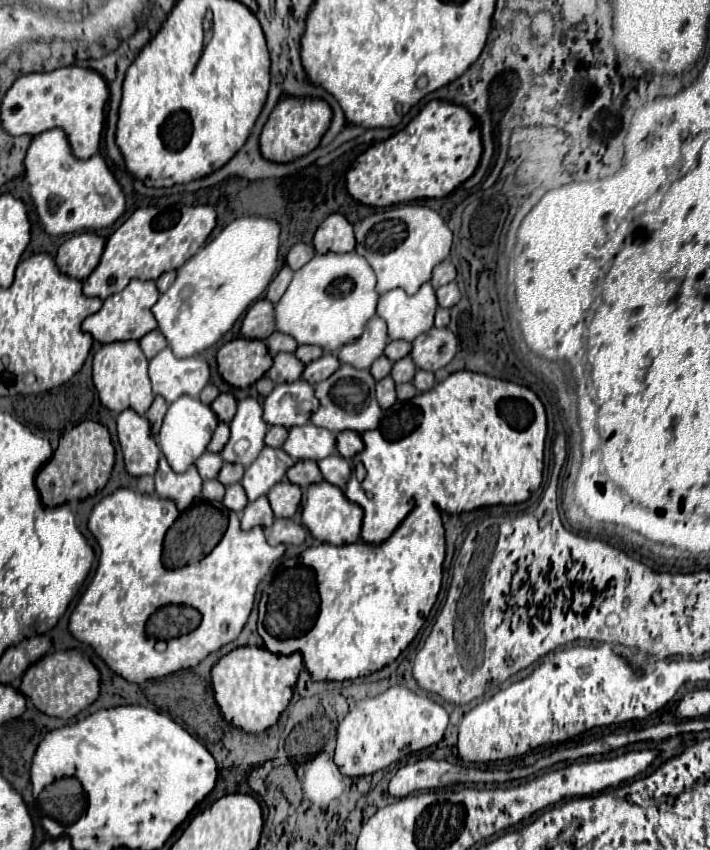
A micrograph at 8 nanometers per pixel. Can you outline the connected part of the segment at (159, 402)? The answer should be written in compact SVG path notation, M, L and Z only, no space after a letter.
M158 395L158 397L154 399L154 403L152 403L152 407L150 407L148 413L146 413L146 419L150 421L150 431L152 431L154 437L156 437L158 431L160 431L160 425L162 425L162 419L164 419L166 411L168 411L168 403L164 401L164 397Z

